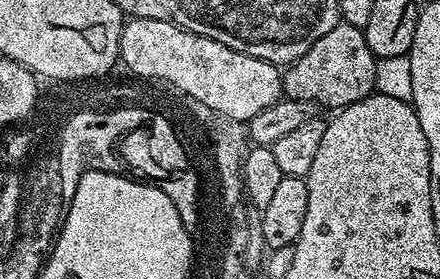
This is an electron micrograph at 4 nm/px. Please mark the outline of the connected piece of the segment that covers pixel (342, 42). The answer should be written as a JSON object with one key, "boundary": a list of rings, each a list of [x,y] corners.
{"boundary":[[[340,21],[321,37],[321,41],[313,41],[301,57],[286,64],[282,72],[283,95],[309,101],[320,108],[342,109],[369,97],[376,90],[375,65],[376,57],[365,41],[363,28]]]}

